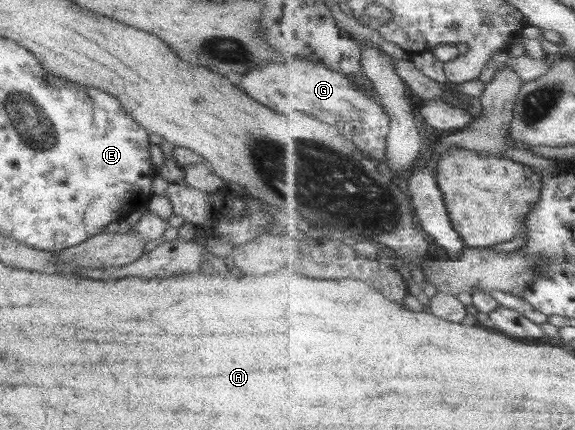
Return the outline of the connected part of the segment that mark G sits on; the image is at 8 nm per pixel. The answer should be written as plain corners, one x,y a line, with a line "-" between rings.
287,59
288,62
268,62
264,68
254,68
242,76
240,88
249,96
275,112
304,112
340,128
368,158
384,163
387,158
392,116
374,94
358,88
346,73
338,72
324,63
308,59

